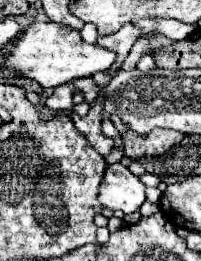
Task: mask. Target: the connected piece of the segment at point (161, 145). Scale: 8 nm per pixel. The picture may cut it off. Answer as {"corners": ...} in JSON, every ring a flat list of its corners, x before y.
{"corners":[[161,127,153,129,149,135,137,135,135,131,123,131,123,129,121,133,125,133,125,155,129,159,163,155,169,147,179,145,183,139,183,133]]}

